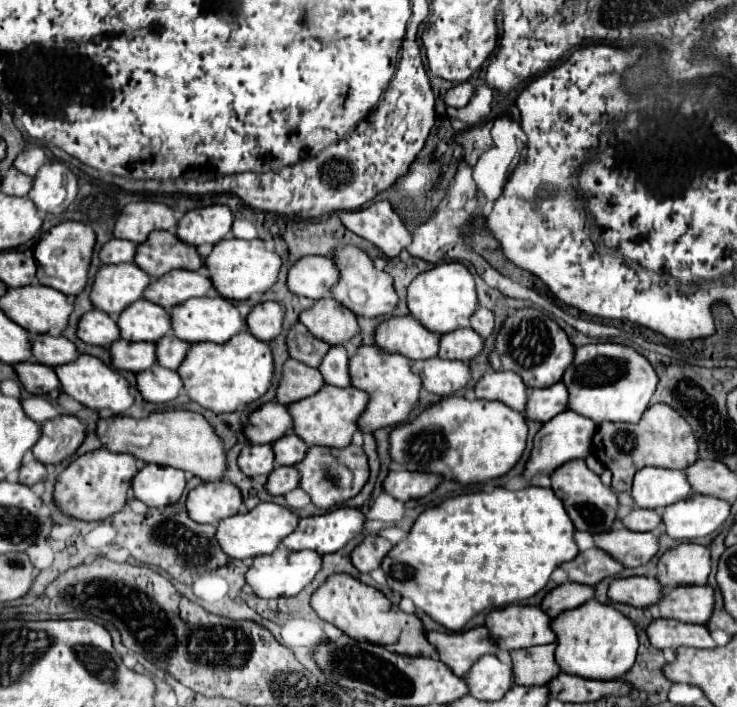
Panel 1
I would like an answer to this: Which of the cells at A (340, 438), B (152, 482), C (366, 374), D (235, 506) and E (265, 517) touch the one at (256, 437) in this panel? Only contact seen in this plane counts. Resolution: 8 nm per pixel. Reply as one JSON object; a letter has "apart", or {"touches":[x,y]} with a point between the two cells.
{"A":{"touches":[292,418]},"B":"apart","C":"apart","D":"apart","E":"apart"}

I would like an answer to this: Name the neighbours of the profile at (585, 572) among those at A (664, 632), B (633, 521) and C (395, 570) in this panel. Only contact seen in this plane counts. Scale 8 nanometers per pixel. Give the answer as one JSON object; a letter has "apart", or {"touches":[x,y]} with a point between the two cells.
{"A":"apart","B":"apart","C":{"touches":[571,560]}}

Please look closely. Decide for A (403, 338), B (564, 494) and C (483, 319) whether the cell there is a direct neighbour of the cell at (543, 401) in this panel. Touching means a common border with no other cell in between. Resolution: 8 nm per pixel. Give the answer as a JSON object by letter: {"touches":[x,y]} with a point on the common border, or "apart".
{"A":"apart","B":"apart","C":"apart"}

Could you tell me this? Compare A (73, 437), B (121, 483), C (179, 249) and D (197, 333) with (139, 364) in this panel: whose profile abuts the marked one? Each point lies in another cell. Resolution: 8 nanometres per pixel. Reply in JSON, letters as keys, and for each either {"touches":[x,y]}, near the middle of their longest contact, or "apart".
{"A":"apart","B":"apart","C":"apart","D":"apart"}

